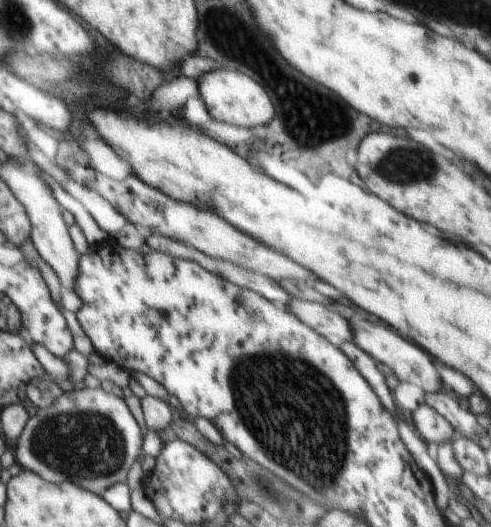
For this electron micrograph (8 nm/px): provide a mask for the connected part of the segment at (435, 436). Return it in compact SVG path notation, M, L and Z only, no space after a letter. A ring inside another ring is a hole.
M423 401L413 412L413 421L417 432L426 443L435 442L440 446L454 442L453 426Z

